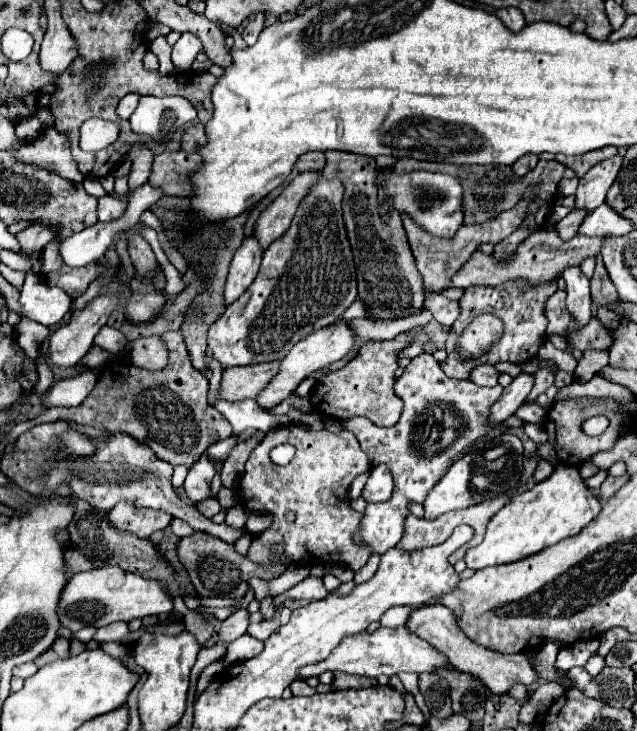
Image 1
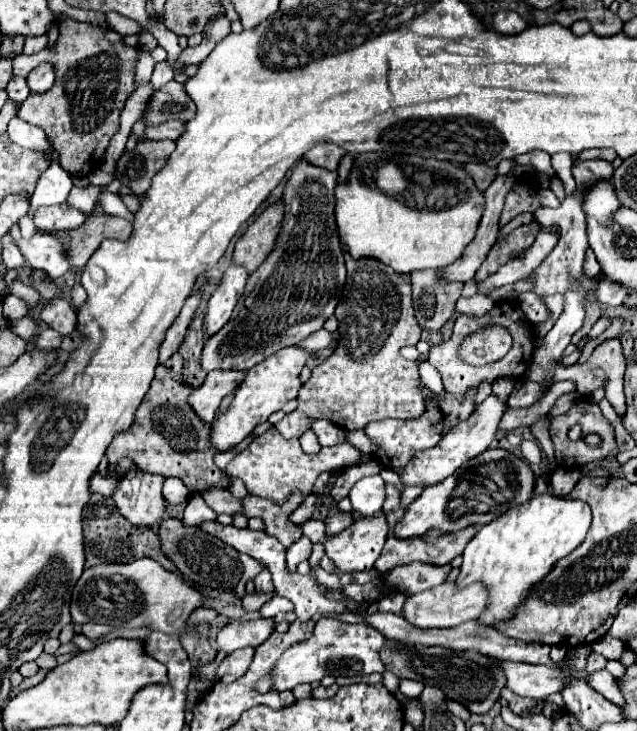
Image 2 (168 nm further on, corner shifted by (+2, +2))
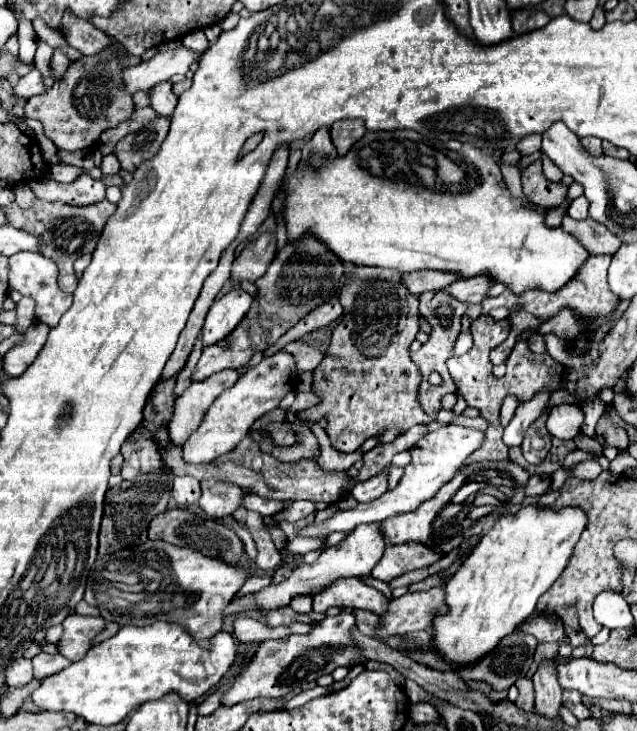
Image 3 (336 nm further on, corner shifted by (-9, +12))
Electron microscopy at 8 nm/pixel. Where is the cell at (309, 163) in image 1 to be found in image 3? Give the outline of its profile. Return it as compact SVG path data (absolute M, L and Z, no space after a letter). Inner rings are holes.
M340 120L336 124L332 124L330 128L330 136L332 136L332 144L338 150L340 156L348 154L348 150L366 134L364 124L360 124L360 120Z

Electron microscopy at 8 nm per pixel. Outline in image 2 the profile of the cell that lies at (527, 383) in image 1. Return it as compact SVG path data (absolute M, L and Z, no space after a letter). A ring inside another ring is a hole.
M491 394L481 406L477 406L477 410L465 422L459 422L457 426L453 426L453 430L449 430L449 434L445 434L445 438L441 438L441 442L437 446L433 446L433 450L423 450L421 454L417 454L417 458L413 458L413 462L409 466L405 466L405 474L401 474L403 486L405 488L407 486L429 488L433 484L439 484L447 476L451 476L463 462L485 452L495 438L497 424L505 410L507 410L507 406Z

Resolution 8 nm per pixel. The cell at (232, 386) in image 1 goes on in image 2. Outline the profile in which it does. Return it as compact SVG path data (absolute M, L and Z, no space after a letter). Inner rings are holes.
M239 370L209 372L205 382L189 394L189 406L205 424L211 424L215 412L219 410L221 400L227 394L235 392L237 386L243 382L243 378L245 378L245 372L239 372Z

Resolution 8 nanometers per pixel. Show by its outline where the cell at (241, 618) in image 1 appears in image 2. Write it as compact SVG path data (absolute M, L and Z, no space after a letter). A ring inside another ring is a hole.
M249 592L249 594L245 594L245 598L243 598L243 608L247 610L247 612L253 612L253 610L259 610L269 598L273 598L275 594L257 594L257 592Z

